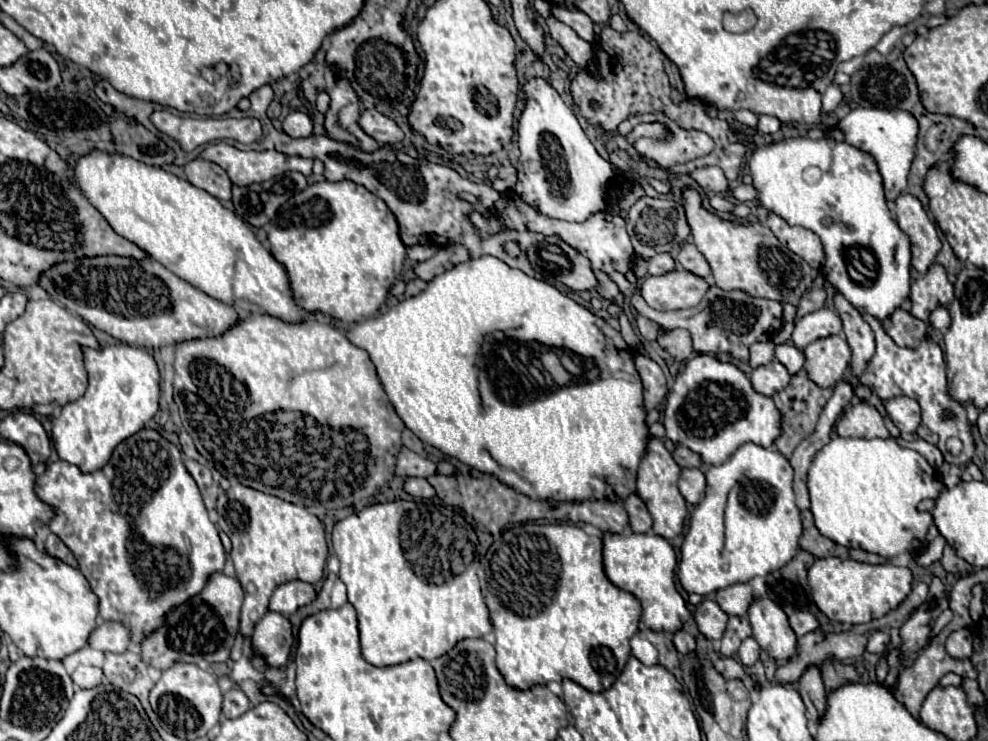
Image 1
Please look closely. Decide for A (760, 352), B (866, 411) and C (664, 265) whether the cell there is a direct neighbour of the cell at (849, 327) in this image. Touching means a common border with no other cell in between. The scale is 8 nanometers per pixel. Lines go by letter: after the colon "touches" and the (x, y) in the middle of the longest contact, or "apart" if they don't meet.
A: apart
B: apart
C: apart

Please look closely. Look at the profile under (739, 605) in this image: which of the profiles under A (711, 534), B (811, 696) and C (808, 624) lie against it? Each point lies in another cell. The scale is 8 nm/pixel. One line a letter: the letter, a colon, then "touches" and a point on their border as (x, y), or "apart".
A: touches (729, 585)
B: apart
C: apart

